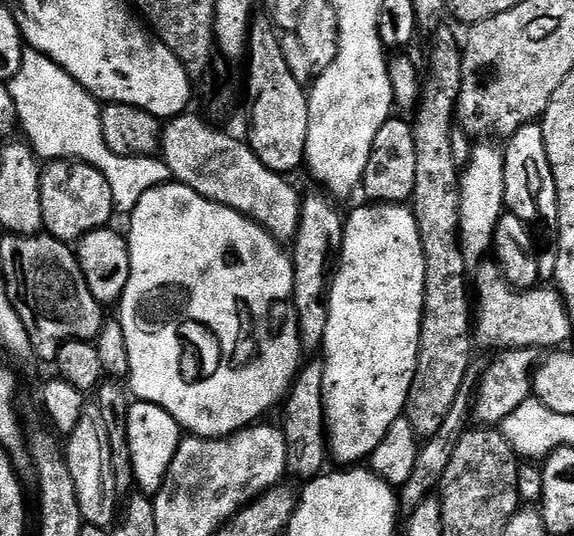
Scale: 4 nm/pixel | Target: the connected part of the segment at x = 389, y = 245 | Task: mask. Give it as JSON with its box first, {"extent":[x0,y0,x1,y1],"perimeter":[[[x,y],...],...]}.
{"extent":[322,202,426,466],"perimeter":[[[364,202],[361,208],[347,213],[344,221],[344,235],[342,247],[339,249],[340,265],[335,265],[334,275],[330,280],[330,291],[326,296],[328,306],[328,321],[326,334],[322,345],[322,359],[324,362],[324,422],[326,425],[326,444],[330,449],[330,456],[337,460],[340,466],[356,466],[367,461],[373,450],[380,445],[382,438],[386,438],[386,430],[394,426],[394,422],[405,415],[408,407],[410,386],[414,382],[416,363],[420,353],[420,327],[424,317],[424,287],[426,286],[426,258],[424,257],[424,235],[420,232],[420,223],[416,220],[416,213],[407,203],[390,204],[385,202]]]}

